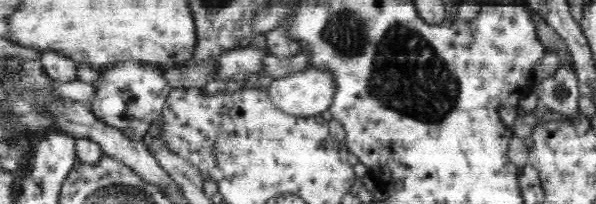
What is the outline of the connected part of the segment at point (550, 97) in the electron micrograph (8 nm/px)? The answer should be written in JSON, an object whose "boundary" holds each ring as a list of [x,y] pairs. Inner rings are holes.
{"boundary":[[[570,62],[559,65],[553,75],[546,77],[541,84],[534,86],[533,91],[550,113],[559,113],[565,121],[580,116],[578,99],[580,94],[578,76]]]}

